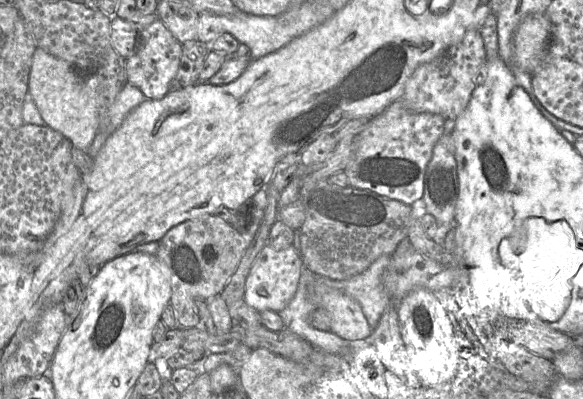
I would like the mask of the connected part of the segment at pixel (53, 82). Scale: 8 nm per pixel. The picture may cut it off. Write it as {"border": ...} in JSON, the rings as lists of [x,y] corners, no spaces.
{"border":[[[42,48],[33,54],[29,93],[47,126],[67,137],[73,147],[85,152],[99,132],[100,81],[70,63],[56,58]]]}

